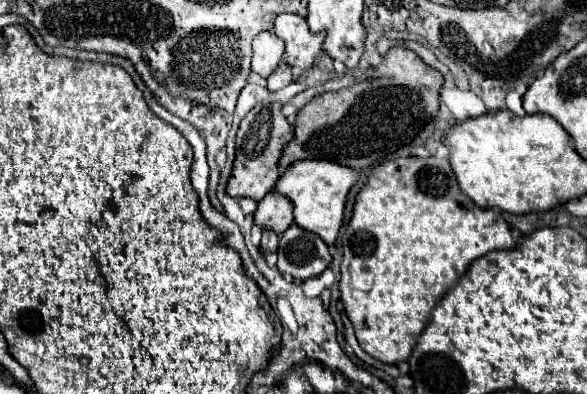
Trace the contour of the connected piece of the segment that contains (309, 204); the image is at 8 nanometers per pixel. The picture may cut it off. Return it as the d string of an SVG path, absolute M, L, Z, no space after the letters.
M299 161L293 163L277 181L275 191L281 191L293 201L293 213L295 223L307 231L317 233L327 245L333 245L337 241L339 229L343 225L343 213L345 203L351 187L359 181L359 171L351 167L343 167L331 161Z

